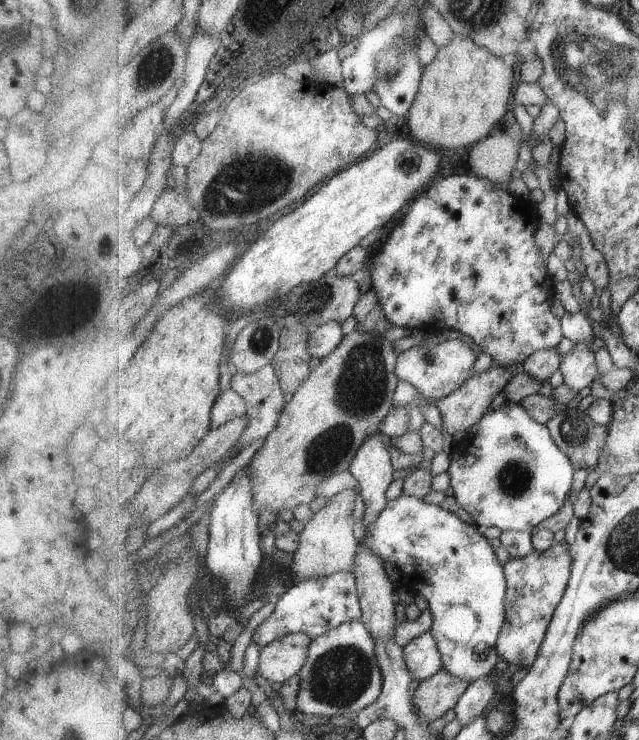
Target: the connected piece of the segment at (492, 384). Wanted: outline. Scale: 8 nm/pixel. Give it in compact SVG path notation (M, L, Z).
M492 362L491 366L485 372L479 375L473 374L460 388L457 388L451 395L443 399L427 399L430 404L438 407L442 414L443 428L446 432L453 436L455 432L464 431L471 426L477 425L483 416L492 409L491 402L495 400L495 396L504 393L505 388L510 384L510 381L520 372L523 367L517 364L503 364Z

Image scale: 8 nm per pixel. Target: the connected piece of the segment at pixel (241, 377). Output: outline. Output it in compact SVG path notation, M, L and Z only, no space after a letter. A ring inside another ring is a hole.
M273 365L265 366L255 373L233 370L231 389L244 397L248 409L249 425L243 436L241 436L240 442L235 446L235 449L239 452L247 445L253 443L254 440L257 440L257 438L262 438L265 441L271 435L271 432L278 428L279 420L283 410L286 408L285 394L282 390L277 370Z

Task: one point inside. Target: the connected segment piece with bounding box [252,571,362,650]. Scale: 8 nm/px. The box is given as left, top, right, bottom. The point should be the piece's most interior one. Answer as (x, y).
(316, 606)

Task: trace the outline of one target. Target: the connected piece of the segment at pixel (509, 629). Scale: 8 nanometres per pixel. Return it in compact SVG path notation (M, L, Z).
M564 540L549 550L534 550L527 557L510 559L504 565L508 592L506 595L506 624L500 633L497 650L507 662L529 669L538 660L540 649L546 640L548 628L554 619L558 605L570 583L574 558L571 545Z

